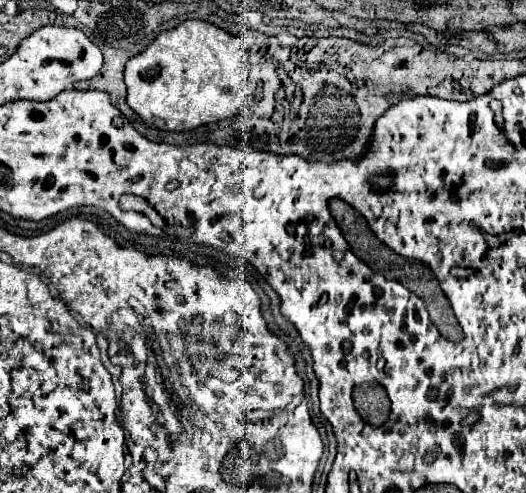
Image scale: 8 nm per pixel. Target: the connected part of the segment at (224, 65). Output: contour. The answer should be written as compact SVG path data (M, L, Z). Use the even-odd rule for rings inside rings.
M189 19L175 29L163 31L153 43L149 43L139 55L131 57L125 65L125 85L129 107L153 129L163 131L187 131L199 125L229 119L237 113L249 95L249 61L247 45L241 37L219 29L213 23Z

